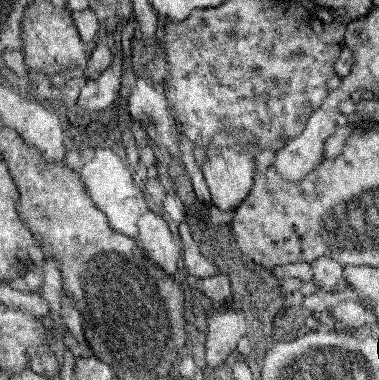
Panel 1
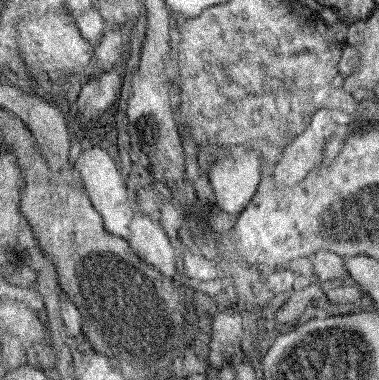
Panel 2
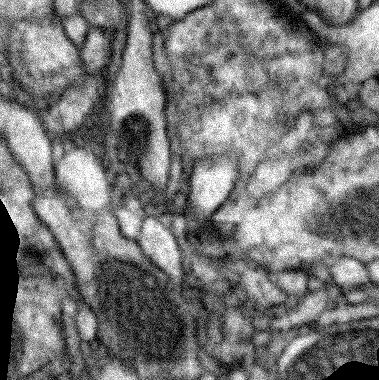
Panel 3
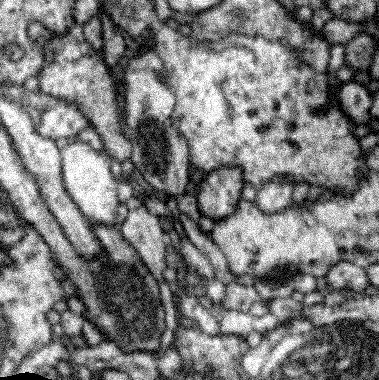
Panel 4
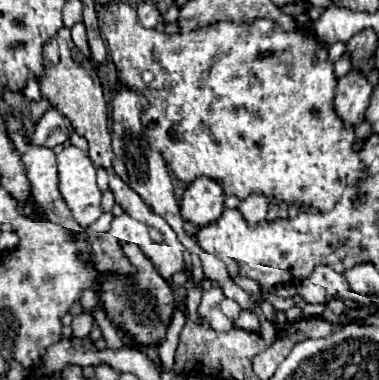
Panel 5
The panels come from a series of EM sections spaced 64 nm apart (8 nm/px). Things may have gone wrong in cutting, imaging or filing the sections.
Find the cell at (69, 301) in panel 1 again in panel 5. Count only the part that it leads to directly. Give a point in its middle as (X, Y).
(82, 324)

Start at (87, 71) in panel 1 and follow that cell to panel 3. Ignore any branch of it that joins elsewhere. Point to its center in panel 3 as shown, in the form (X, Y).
(96, 51)

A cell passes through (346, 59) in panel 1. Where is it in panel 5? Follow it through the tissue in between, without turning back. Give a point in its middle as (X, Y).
(362, 46)

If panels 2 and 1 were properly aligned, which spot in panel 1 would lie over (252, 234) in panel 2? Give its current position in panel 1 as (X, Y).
(247, 234)

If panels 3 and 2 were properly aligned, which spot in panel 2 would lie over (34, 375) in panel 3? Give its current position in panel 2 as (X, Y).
(22, 368)

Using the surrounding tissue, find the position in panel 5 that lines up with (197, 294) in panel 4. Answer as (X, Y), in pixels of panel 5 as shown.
(212, 296)

